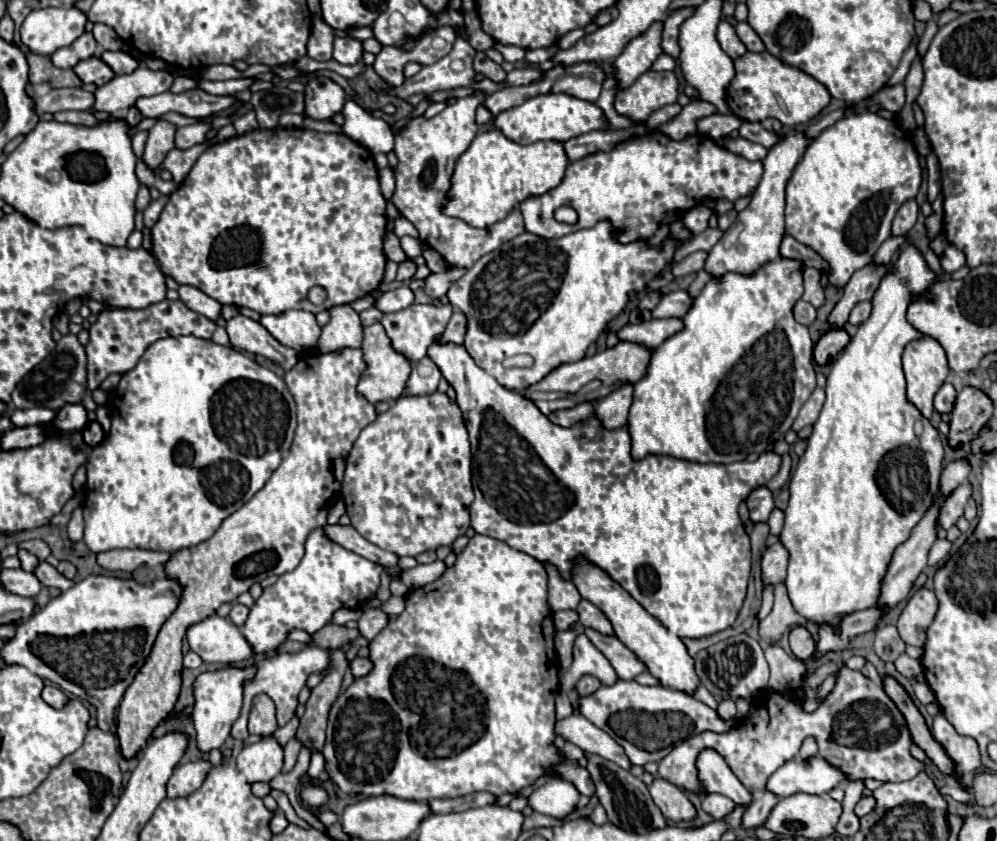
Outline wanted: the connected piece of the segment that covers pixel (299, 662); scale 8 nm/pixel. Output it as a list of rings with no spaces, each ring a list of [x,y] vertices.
[[[307,646],[301,652],[279,652],[279,654],[271,656],[271,658],[269,656],[267,658],[259,658],[255,662],[255,666],[257,666],[255,676],[249,682],[245,682],[245,686],[243,686],[243,708],[241,708],[241,714],[231,726],[231,736],[239,738],[239,740],[245,740],[249,736],[249,732],[247,732],[247,716],[249,716],[249,708],[251,708],[253,696],[257,696],[261,692],[271,696],[275,706],[277,706],[277,724],[285,726],[295,716],[293,712],[297,708],[297,694],[305,686],[307,676],[313,674],[313,672],[323,672],[329,666],[329,654],[325,650],[321,650],[321,648]]]

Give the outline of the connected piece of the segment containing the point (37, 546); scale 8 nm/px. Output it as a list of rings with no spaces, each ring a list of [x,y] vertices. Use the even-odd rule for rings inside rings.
[[[29,540],[29,542],[19,542],[19,548],[25,548],[27,552],[35,554],[39,560],[45,560],[45,558],[51,554],[49,546],[47,546],[43,540]]]

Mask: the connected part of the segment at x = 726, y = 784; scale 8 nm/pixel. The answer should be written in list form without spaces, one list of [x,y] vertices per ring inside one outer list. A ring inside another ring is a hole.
[[[703,750],[697,756],[697,768],[699,768],[699,778],[703,782],[705,792],[723,794],[739,806],[749,806],[753,802],[751,792],[739,782],[739,778],[731,772],[731,768],[717,752]]]

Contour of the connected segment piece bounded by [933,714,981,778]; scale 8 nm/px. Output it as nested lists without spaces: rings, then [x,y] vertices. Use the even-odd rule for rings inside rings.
[[[937,714],[933,720],[933,738],[943,746],[947,756],[953,760],[957,778],[975,774],[981,768],[977,742],[969,736],[957,734],[943,714]]]

